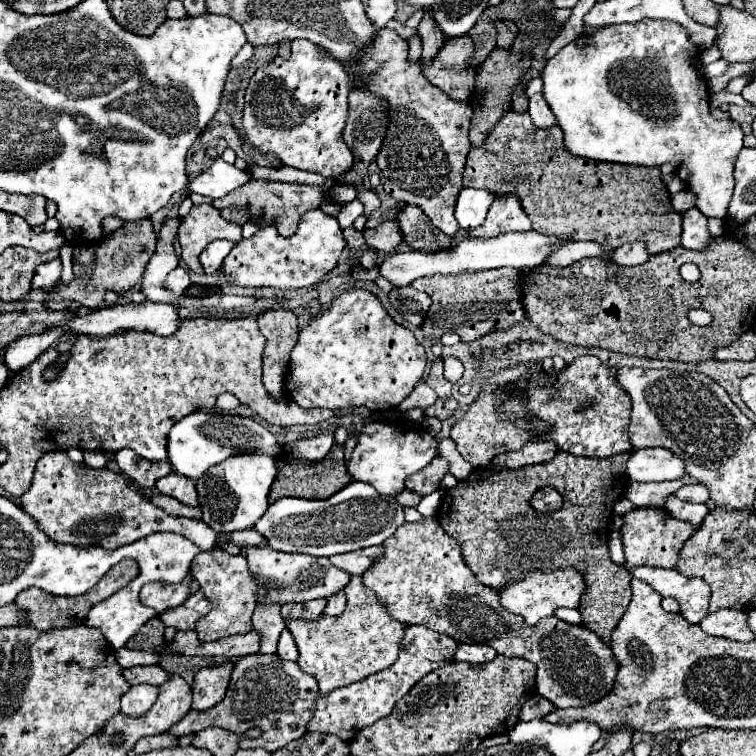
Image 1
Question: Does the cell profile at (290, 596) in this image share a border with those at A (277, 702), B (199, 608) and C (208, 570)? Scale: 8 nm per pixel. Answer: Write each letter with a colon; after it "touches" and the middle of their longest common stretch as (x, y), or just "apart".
A: apart
B: apart
C: touches (251, 577)

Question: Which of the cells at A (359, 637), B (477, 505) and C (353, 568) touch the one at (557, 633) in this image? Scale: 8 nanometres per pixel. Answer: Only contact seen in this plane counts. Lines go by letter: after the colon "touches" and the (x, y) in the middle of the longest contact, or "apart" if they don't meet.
A: touches (381, 602)
B: touches (462, 555)
C: touches (374, 559)

